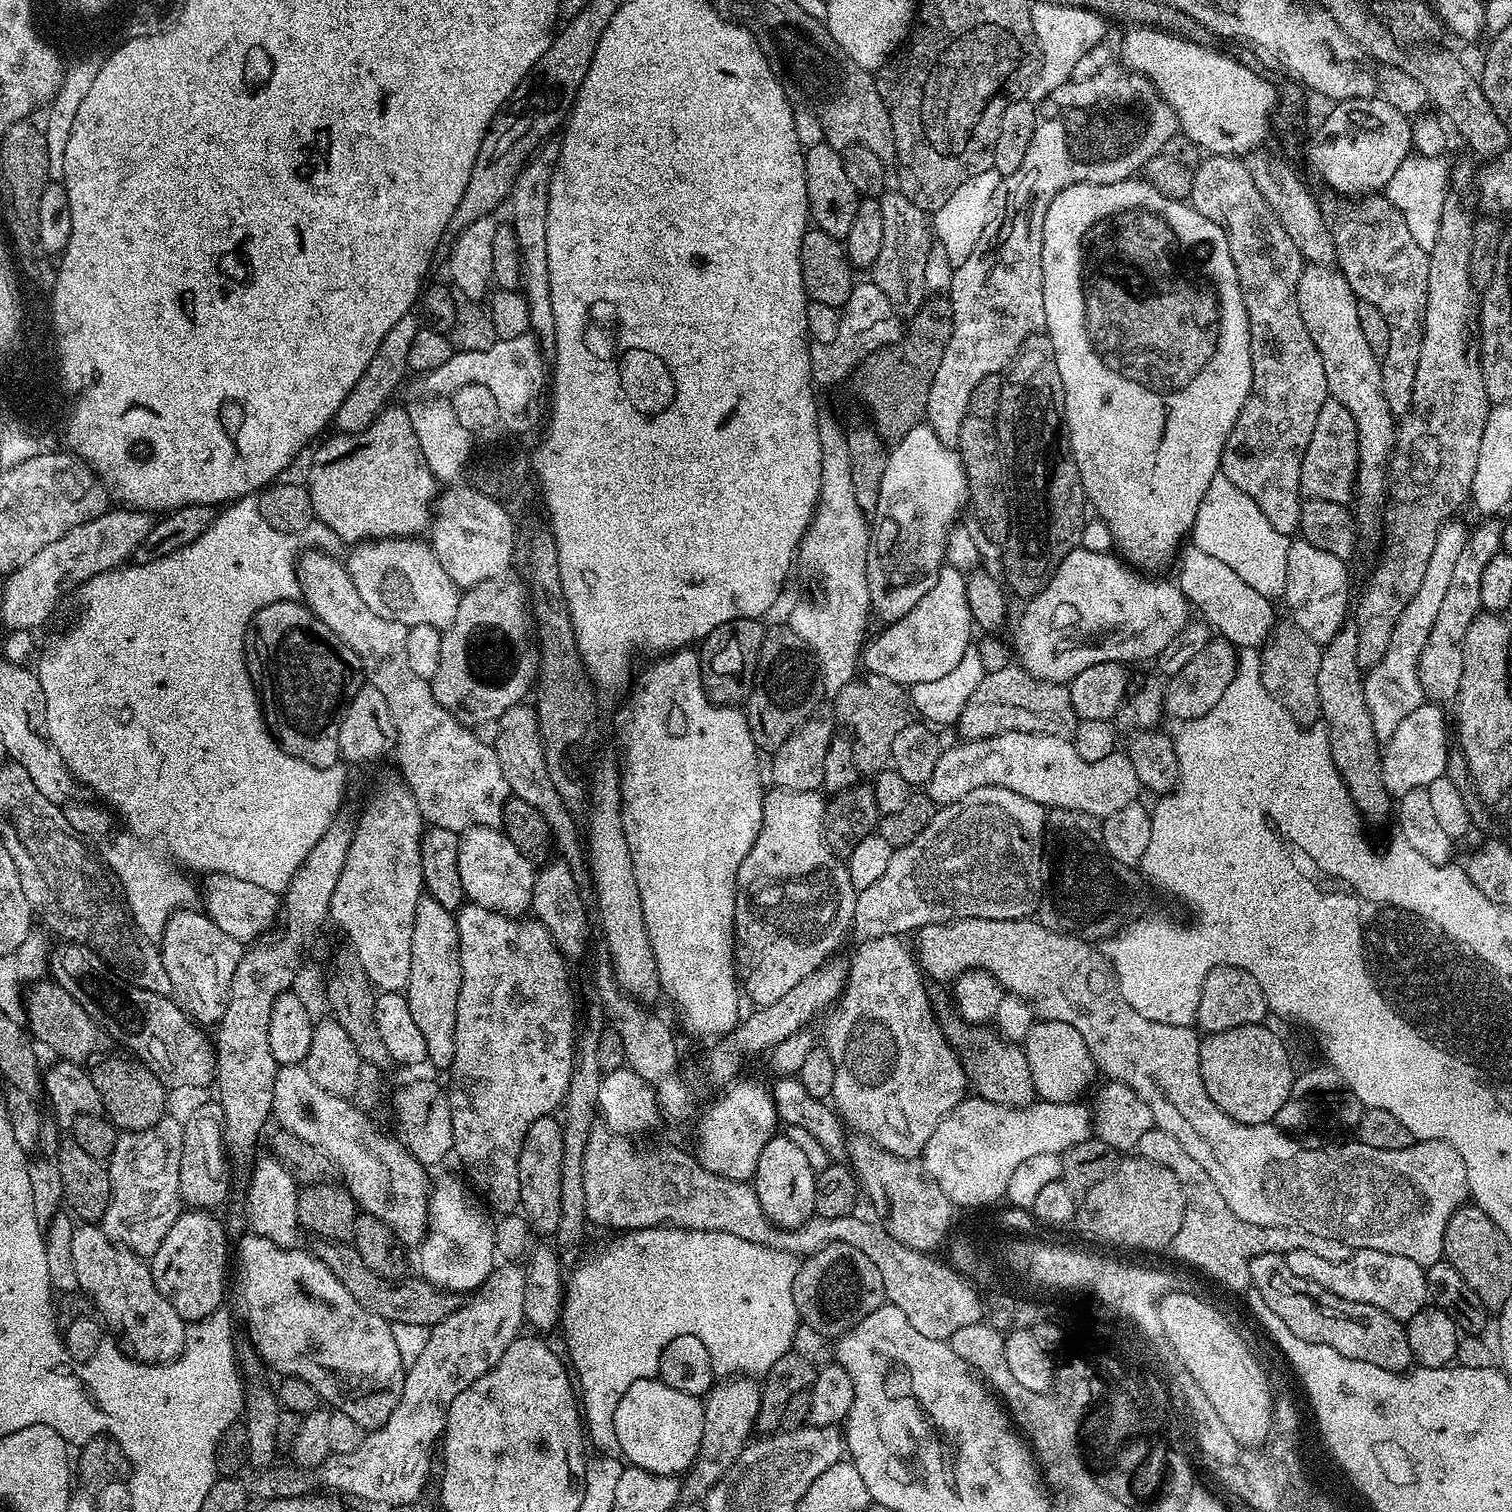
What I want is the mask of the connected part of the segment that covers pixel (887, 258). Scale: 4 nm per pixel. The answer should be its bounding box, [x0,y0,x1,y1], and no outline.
[871,190,934,318]

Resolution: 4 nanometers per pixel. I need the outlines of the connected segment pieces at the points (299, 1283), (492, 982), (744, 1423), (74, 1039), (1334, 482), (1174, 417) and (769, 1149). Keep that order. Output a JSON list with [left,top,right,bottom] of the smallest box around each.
[[240,1234,406,1430],[446,902,578,1217],[687,1378,762,1494],[24,980,104,1065],[1300,398,1360,505],[1042,178,1254,570],[754,1134,817,1230]]

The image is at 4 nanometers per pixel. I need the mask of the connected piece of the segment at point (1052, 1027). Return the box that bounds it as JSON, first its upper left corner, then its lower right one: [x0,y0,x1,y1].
[1022,1020,1098,1104]

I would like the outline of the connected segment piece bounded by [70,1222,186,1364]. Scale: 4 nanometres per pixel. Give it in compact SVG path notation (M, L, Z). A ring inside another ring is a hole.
M80 1222L73 1227L70 1250L74 1254L74 1271L78 1274L79 1291L88 1292L87 1299L89 1301L92 1299L96 1303L97 1310L100 1311L99 1319L109 1329L112 1327L120 1335L119 1343L126 1349L127 1355L144 1364L179 1360L184 1353L186 1321L180 1317L178 1310L174 1310L174 1306L170 1306L170 1302L166 1302L166 1298L162 1298L162 1294L158 1294L154 1286L151 1267L130 1249L112 1243L103 1227L92 1222Z

